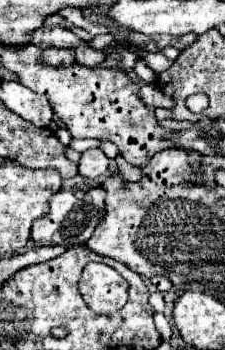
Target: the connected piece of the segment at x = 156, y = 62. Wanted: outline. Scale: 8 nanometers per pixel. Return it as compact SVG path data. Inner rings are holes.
M150 53L150 55L146 57L146 61L148 61L148 65L150 65L156 73L164 73L164 71L172 65L172 61L170 61L164 53Z

